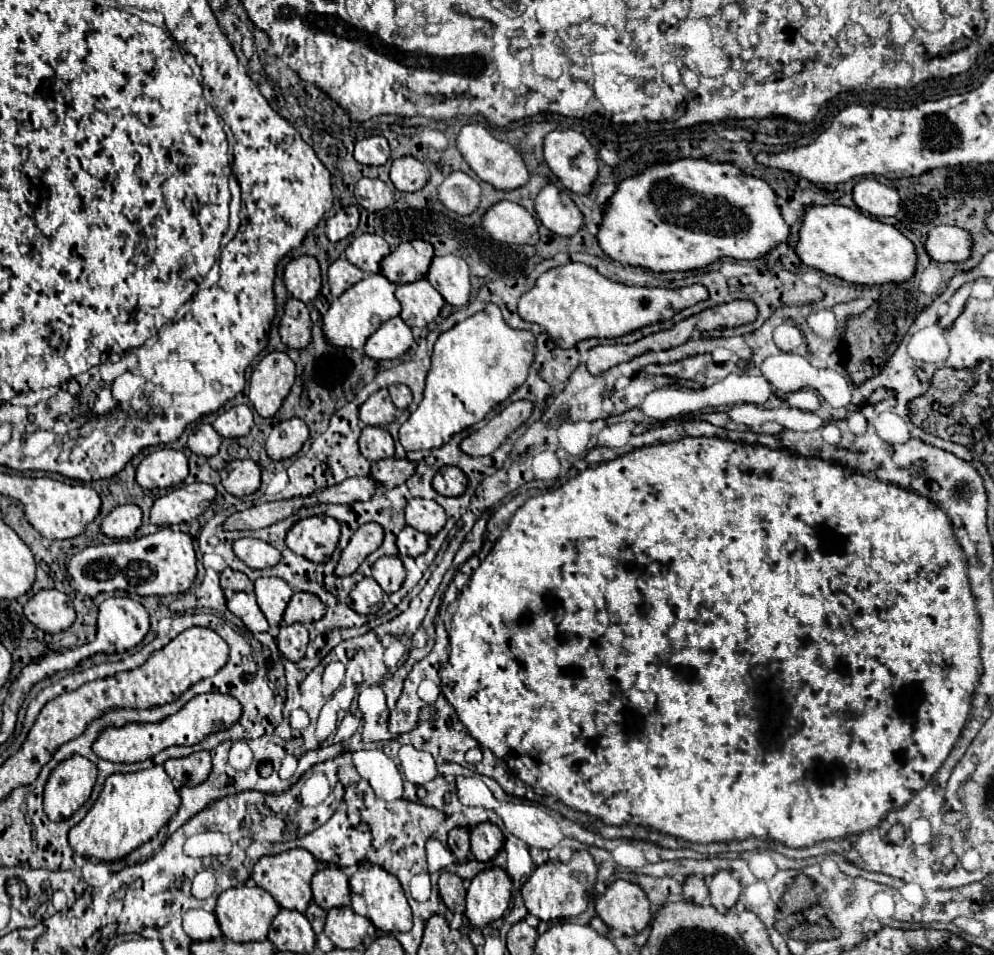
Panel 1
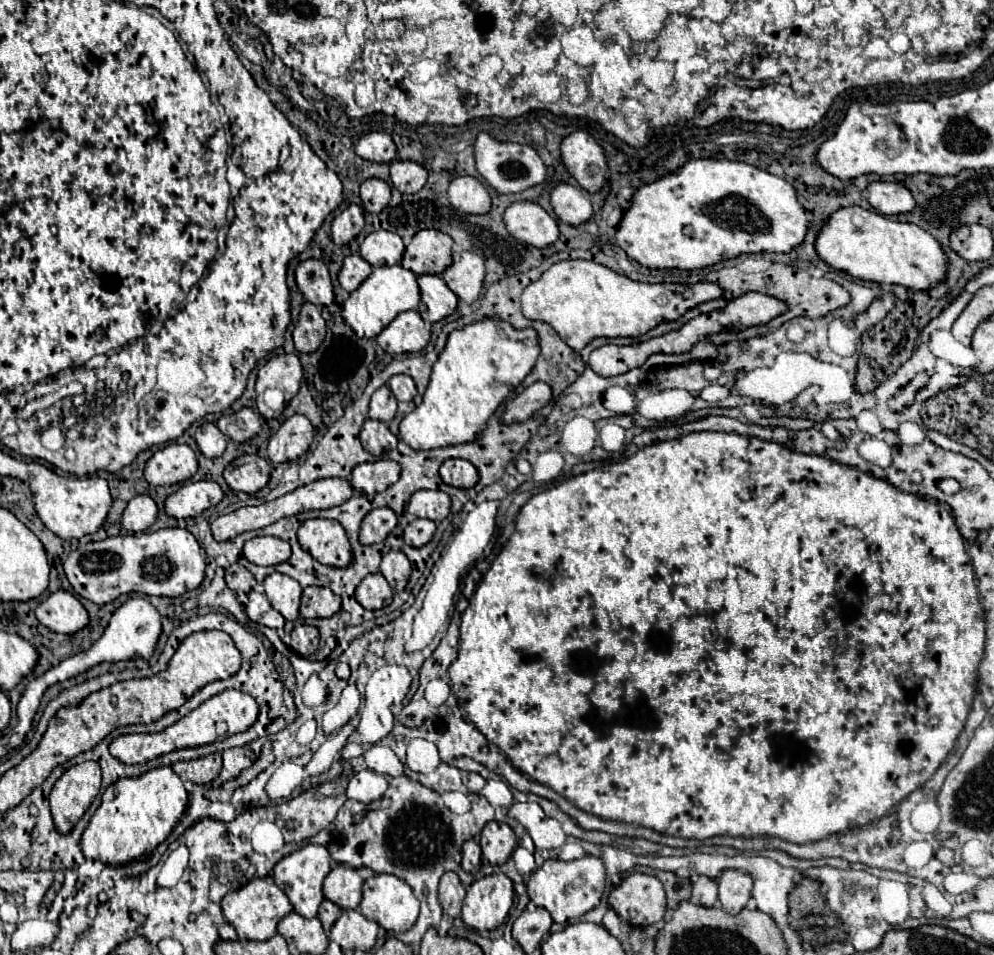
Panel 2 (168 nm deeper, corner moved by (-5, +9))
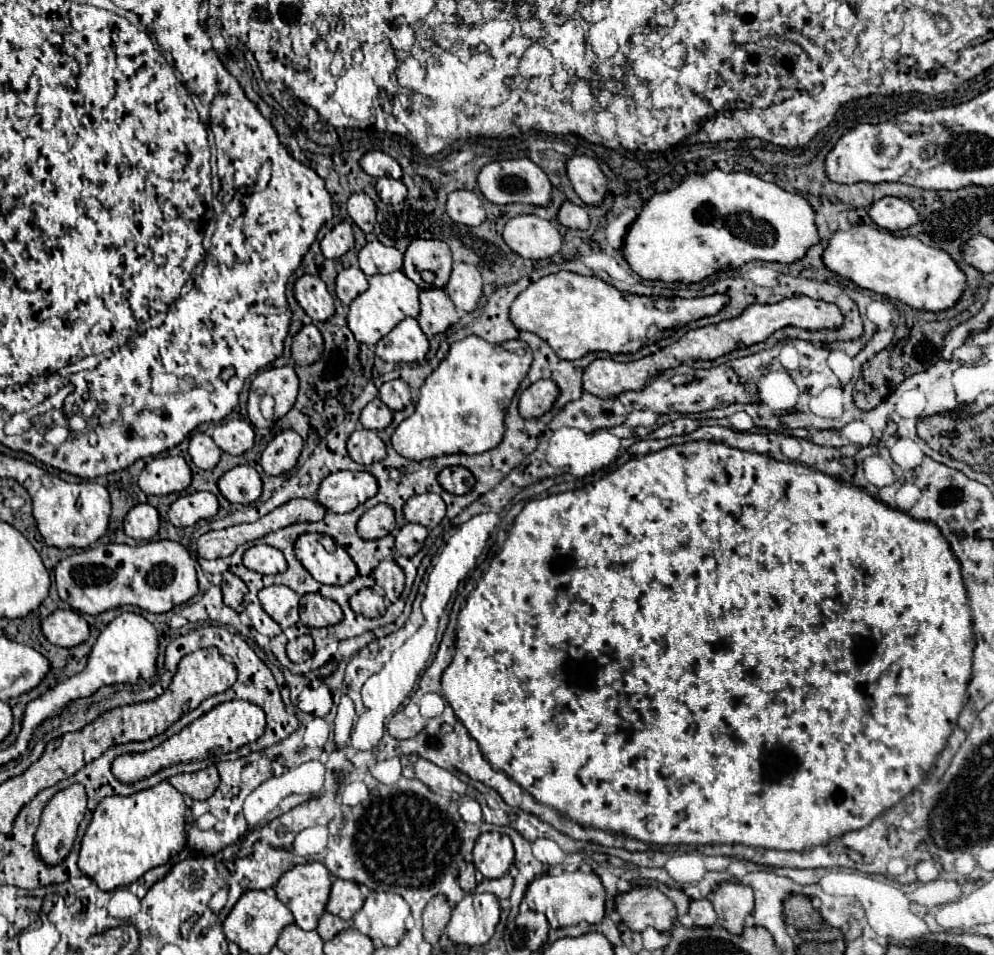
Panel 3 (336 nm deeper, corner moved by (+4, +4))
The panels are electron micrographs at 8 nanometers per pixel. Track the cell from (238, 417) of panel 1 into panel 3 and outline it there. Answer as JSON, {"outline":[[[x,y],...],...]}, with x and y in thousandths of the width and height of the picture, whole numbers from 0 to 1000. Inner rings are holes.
{"outline":[[[233,439],[217,445],[213,460],[223,472],[231,476],[243,476],[256,466],[256,449],[247,439]]]}

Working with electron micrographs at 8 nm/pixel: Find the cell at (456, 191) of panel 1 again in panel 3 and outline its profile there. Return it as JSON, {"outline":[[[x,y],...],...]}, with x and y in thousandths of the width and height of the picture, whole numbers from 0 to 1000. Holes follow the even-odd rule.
{"outline":[[[461,198],[451,204],[449,223],[455,227],[457,234],[467,234],[471,238],[479,238],[489,229],[483,208],[469,198]]]}

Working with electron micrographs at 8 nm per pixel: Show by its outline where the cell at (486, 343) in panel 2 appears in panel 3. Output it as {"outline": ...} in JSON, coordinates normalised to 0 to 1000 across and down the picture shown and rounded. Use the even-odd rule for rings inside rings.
{"outline":[[[471,351],[455,359],[451,372],[423,405],[416,435],[398,447],[394,468],[404,479],[416,483],[453,474],[479,476],[497,470],[507,455],[509,426],[529,395],[533,380],[535,368],[523,355],[493,361],[479,351]]]}

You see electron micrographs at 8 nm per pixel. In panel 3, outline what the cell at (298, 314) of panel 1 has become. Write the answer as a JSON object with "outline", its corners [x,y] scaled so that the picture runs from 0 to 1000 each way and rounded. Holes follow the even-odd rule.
{"outline":[[[314,338],[306,340],[294,355],[294,376],[298,382],[312,382],[322,374],[324,363],[322,347]]]}

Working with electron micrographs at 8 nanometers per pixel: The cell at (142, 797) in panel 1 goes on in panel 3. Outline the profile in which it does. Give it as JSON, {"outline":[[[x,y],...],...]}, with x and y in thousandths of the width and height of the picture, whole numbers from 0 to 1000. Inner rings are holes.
{"outline":[[[169,820],[139,828],[137,832],[111,832],[103,837],[85,872],[78,908],[103,933],[127,929],[141,920],[149,910],[163,906],[187,883],[187,843],[183,832]]]}

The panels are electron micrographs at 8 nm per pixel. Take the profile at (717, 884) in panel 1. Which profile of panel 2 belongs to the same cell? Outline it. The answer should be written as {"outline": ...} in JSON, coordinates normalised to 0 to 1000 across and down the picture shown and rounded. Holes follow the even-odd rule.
{"outline":[[[729,911],[721,919],[721,928],[723,928],[723,945],[725,945],[725,951],[731,957],[743,957],[752,949],[752,945],[756,940],[758,921],[749,913]]]}

